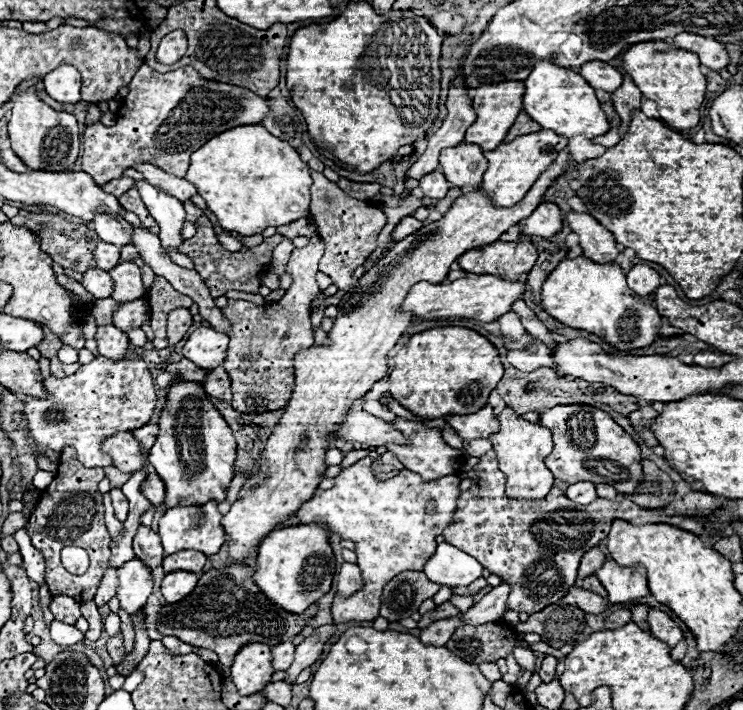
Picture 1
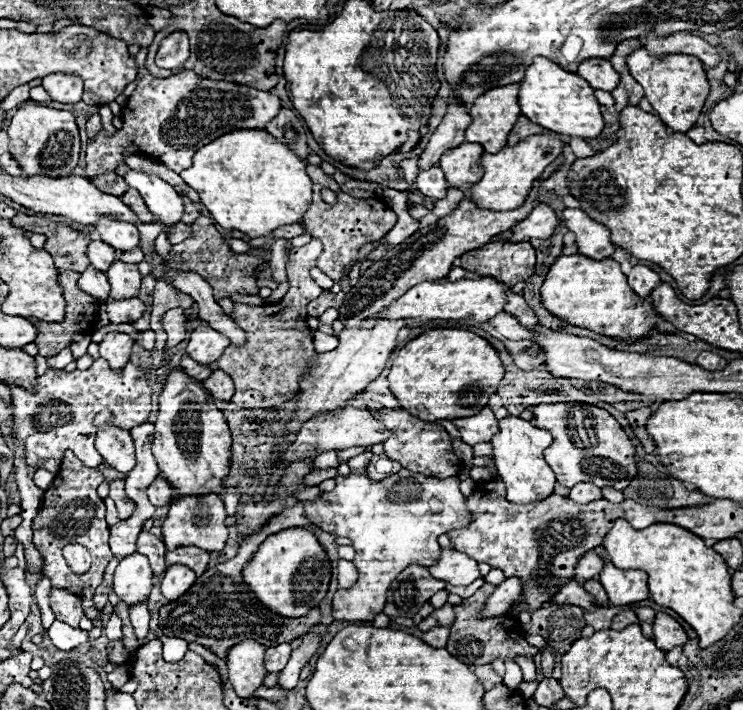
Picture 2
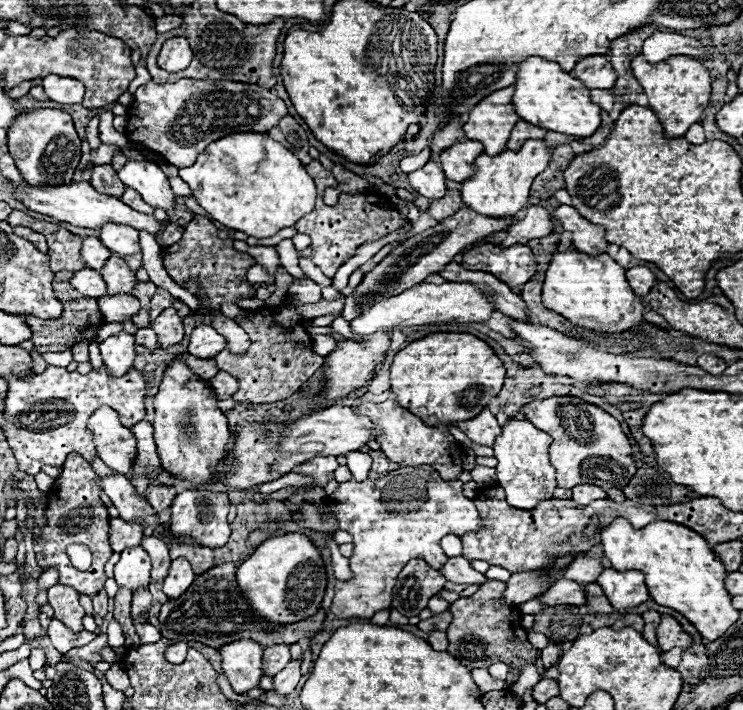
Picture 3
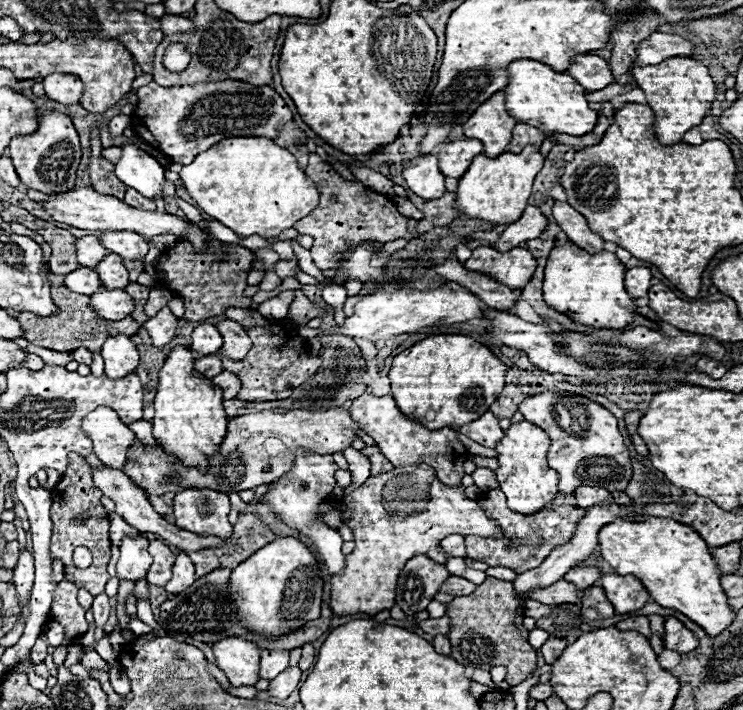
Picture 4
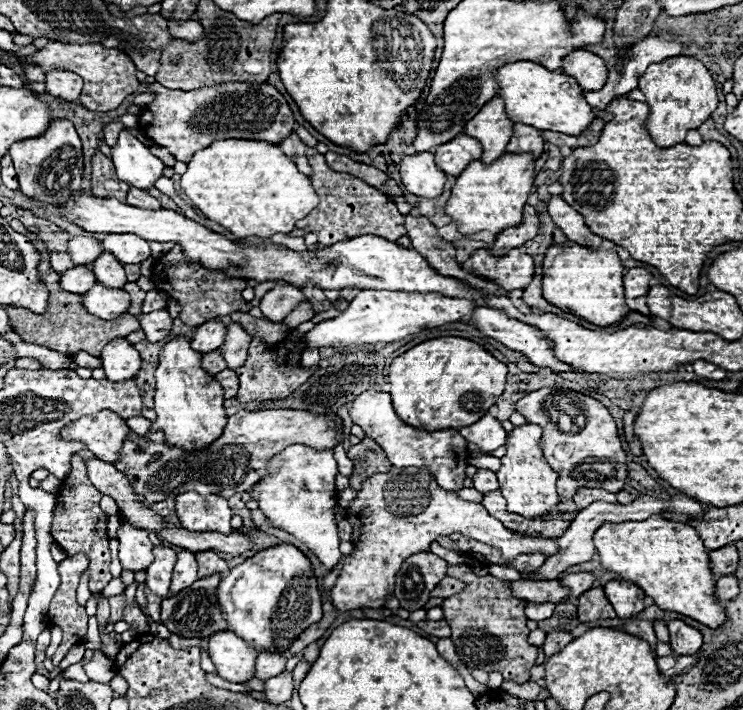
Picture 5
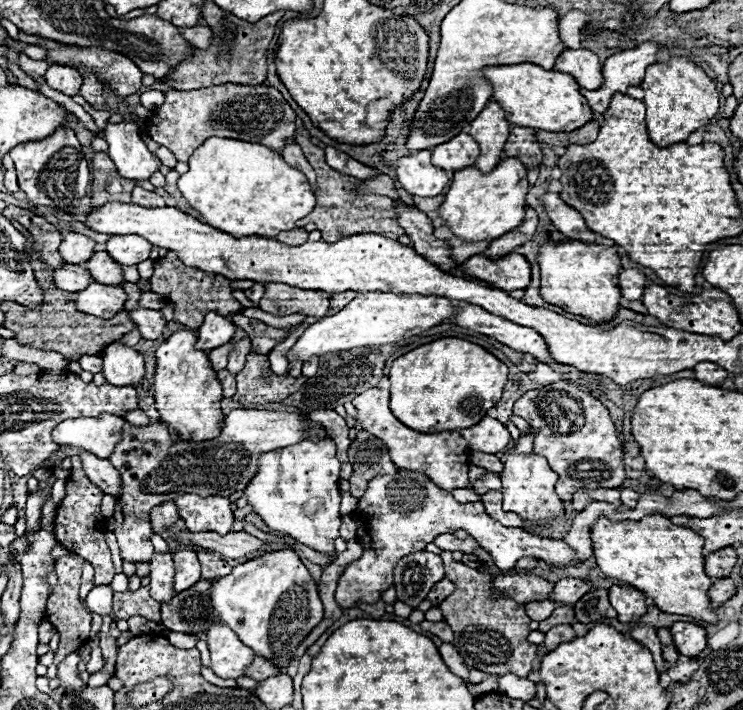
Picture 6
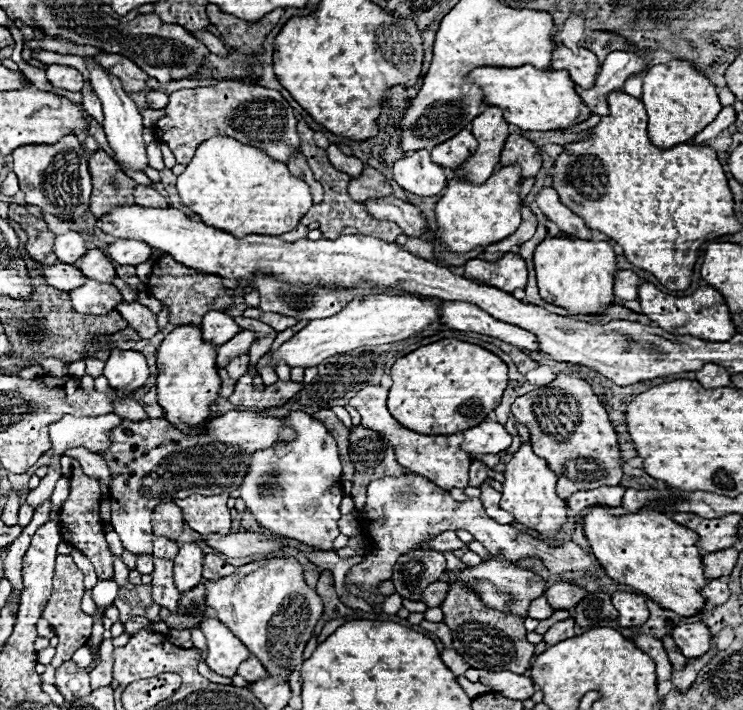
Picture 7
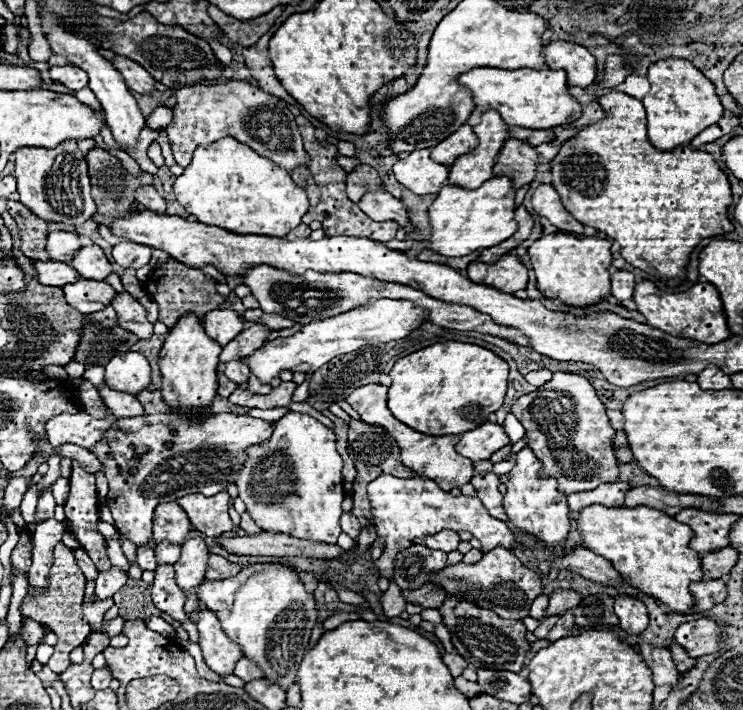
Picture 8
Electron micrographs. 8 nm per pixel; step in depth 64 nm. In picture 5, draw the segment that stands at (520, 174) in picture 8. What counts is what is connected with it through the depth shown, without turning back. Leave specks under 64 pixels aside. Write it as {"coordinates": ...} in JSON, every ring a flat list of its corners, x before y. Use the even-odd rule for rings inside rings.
{"coordinates":[[516,124,514,134,506,146,506,152,512,152,512,154,530,152,530,154,534,154,534,158,540,158,540,154,544,152,542,146,544,146,544,140,542,140,540,130,534,130,532,126]]}

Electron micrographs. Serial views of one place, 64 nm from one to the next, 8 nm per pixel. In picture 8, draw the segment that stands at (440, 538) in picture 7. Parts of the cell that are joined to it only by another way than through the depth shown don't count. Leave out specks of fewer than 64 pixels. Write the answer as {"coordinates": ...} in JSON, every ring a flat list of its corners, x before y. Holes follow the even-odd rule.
{"coordinates":[[442,530,438,534,428,534,424,536,424,544,429,548,452,552,458,548,458,533,452,530]]}

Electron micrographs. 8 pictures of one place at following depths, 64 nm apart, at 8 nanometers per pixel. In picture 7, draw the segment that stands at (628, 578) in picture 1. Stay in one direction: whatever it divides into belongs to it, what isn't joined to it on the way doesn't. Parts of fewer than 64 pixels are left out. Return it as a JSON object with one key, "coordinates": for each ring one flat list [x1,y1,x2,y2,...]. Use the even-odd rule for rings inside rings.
{"coordinates":[[614,592,612,604,620,614,620,624,624,628,638,628,648,620,648,608,642,594]]}

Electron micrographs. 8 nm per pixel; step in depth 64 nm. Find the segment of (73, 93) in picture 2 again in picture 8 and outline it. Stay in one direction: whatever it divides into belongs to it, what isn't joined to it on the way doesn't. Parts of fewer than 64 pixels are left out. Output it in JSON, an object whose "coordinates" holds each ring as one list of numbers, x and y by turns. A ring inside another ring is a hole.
{"coordinates":[[52,66,50,68,50,78,54,82,64,84,66,88,78,92,84,86,88,86,88,74,76,66]]}

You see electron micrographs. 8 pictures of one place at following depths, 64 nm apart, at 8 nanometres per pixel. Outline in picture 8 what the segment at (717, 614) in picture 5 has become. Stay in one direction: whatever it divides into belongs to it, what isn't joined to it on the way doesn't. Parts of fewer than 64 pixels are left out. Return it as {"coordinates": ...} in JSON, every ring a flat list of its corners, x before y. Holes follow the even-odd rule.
{"coordinates":[[600,504,582,508,576,524,584,546,590,552,610,560,612,566,634,586,642,588,674,612,692,610,694,598,688,586,690,582,702,580,702,570,698,552,688,548,694,532,686,524,680,524,662,510,648,506,606,508]]}

